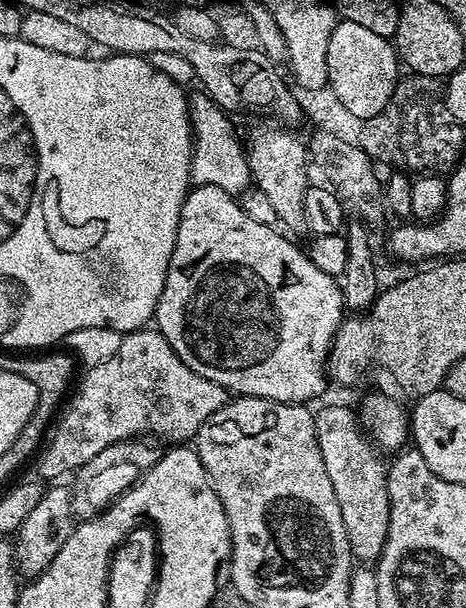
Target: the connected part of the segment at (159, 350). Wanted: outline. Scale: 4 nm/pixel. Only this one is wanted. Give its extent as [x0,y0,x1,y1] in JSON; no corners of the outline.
[34,329,230,481]

